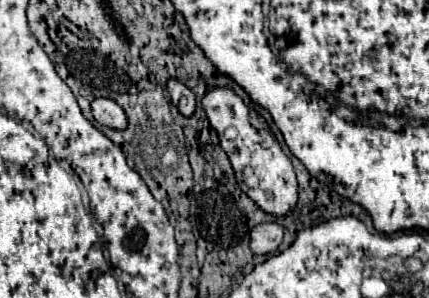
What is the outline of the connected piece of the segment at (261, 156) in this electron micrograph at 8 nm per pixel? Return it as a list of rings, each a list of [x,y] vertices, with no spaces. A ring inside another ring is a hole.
[[[210,88],[204,94],[204,98],[202,98],[202,106],[206,110],[206,116],[208,116],[210,124],[212,124],[212,128],[218,132],[220,144],[226,150],[226,154],[228,154],[232,166],[234,166],[234,172],[236,172],[236,178],[238,178],[242,190],[246,190],[246,194],[262,210],[266,210],[268,214],[286,216],[290,210],[294,210],[296,202],[298,202],[298,182],[296,182],[296,174],[294,174],[292,162],[284,154],[284,150],[280,148],[278,142],[274,142],[270,148],[264,148],[260,144],[262,138],[260,138],[258,130],[250,124],[250,120],[248,120],[248,108],[244,106],[242,98],[236,96],[236,92],[232,88]],[[244,166],[254,168],[254,172],[256,172],[256,176],[260,180],[256,192],[252,192],[244,184],[244,178],[242,178],[242,168]]]

